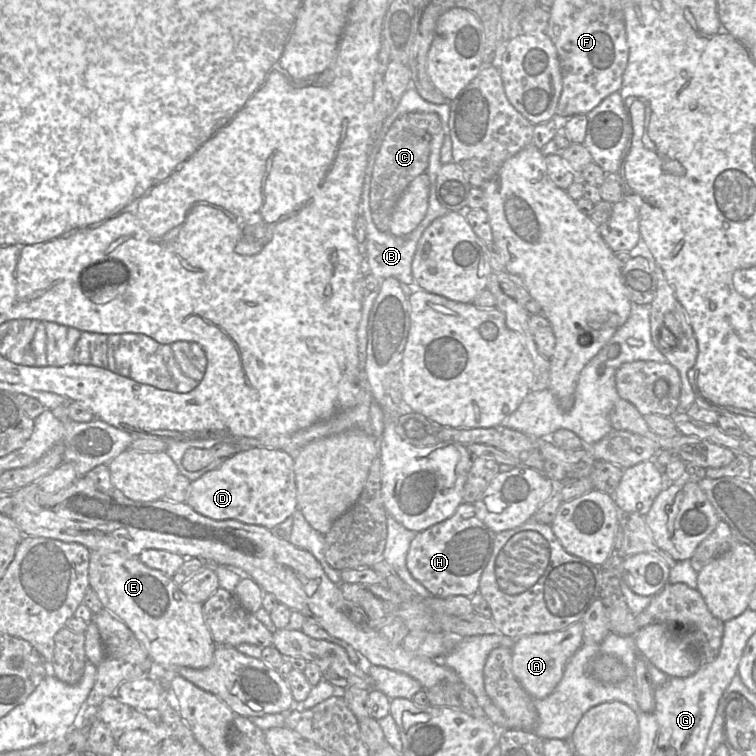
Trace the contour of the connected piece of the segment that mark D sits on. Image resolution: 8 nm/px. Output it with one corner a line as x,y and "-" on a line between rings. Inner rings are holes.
272,448
239,450
216,469
191,481
185,503
214,520
234,519
270,530
297,509
294,457

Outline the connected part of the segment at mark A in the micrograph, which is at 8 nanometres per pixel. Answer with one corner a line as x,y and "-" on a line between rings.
576,622
560,631
519,637
512,647
513,674
534,699
543,699
558,685
567,663
582,644
583,624
581,622

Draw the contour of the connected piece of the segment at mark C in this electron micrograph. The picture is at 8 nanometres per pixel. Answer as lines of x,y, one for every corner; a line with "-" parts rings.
410,112
398,117
387,132
378,153
372,174
370,190
370,207
373,220
379,230
390,232
390,222
396,204
410,182
421,173
426,173
430,156
432,137
443,132
440,117
433,112

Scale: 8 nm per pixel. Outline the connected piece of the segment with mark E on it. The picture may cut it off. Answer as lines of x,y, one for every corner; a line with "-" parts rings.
97,550
90,552
88,577
90,588
97,593
103,608
124,622
134,633
156,665
157,671
173,674
172,671
180,667
201,669
212,663
217,645
205,623
202,604
188,600
171,577
160,570
149,568
138,557

